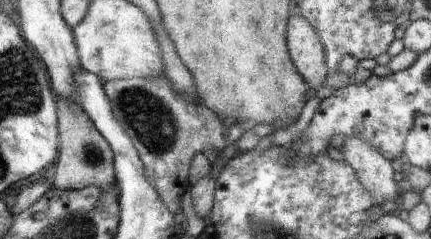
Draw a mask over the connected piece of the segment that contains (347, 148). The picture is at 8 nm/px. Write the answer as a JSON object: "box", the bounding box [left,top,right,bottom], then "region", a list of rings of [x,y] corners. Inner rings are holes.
{"box":[341,137,401,204],"region":[[[347,137],[344,142],[344,149],[341,150],[346,158],[346,162],[355,170],[358,180],[362,183],[363,188],[373,194],[375,204],[381,204],[383,200],[395,198],[400,202],[401,194],[398,192],[399,187],[394,181],[394,170],[392,163],[377,149],[358,137]]]}

